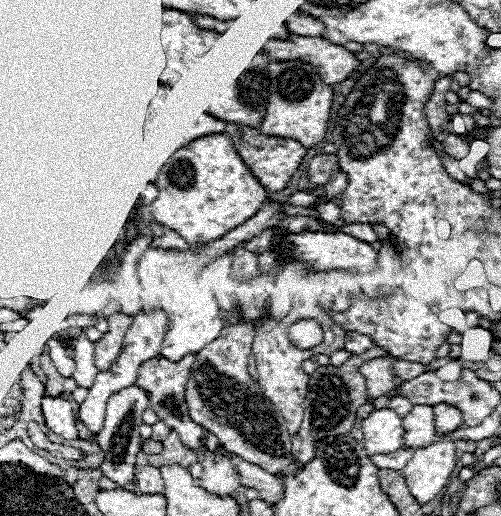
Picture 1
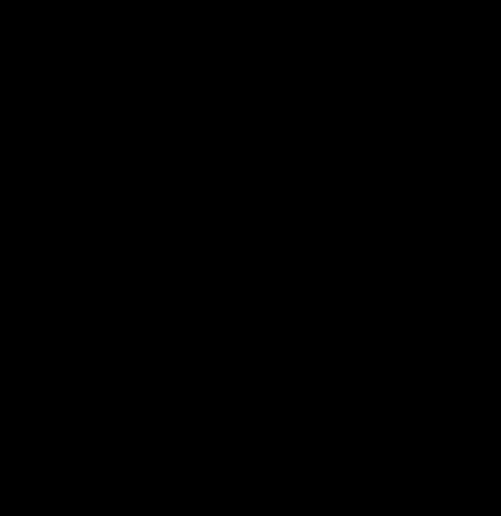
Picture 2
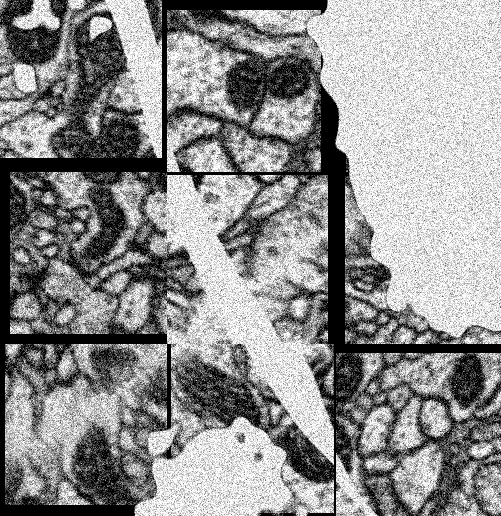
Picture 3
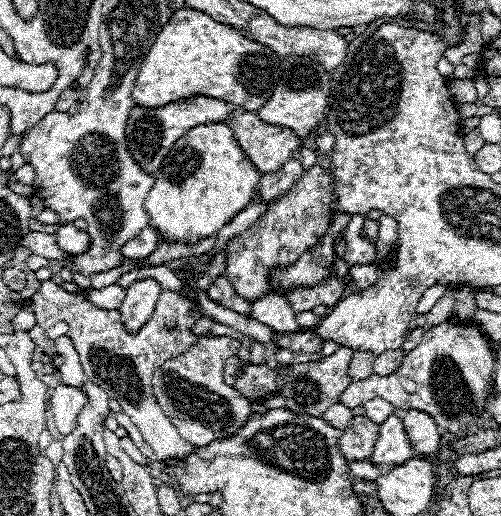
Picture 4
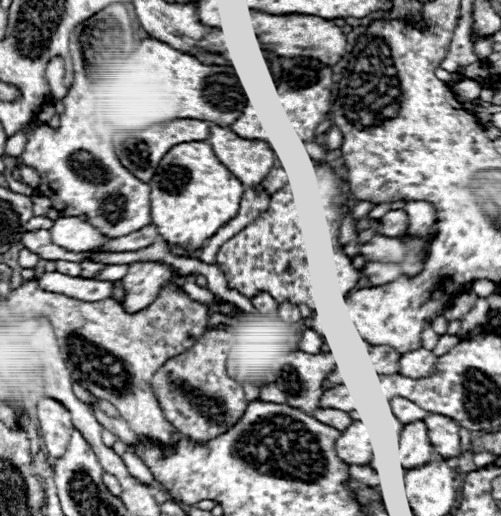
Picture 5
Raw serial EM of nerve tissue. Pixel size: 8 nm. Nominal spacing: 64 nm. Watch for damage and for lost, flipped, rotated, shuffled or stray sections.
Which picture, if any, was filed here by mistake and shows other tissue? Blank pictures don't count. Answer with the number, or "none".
none

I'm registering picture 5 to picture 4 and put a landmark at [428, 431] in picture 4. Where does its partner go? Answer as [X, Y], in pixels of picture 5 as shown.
[453, 430]

